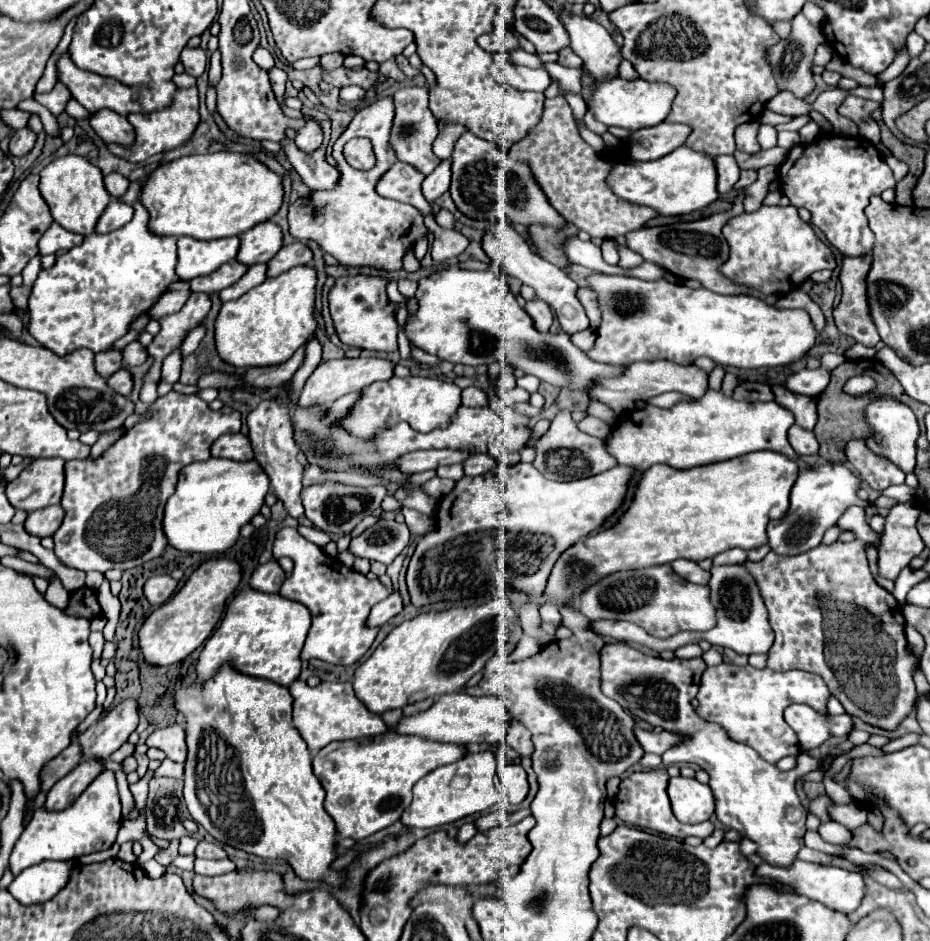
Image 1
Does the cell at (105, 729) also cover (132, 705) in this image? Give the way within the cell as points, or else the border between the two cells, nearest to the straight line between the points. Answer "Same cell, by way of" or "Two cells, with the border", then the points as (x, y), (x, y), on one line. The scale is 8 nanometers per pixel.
Same cell, by way of (121, 725)

